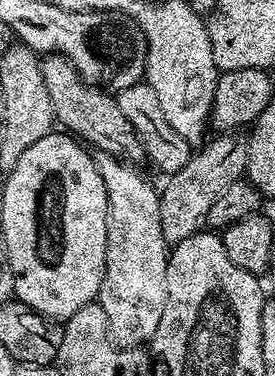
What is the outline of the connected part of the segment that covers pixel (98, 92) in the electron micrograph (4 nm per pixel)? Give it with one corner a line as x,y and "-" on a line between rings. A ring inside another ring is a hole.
51,53
42,60
45,89
49,89
49,101
55,111
56,120
64,123
72,136
78,137
95,151
106,151
108,155
117,155
120,159
139,161
144,158
143,142
137,137
133,125
121,113
121,105
114,94
101,87
84,83
71,62
64,55

